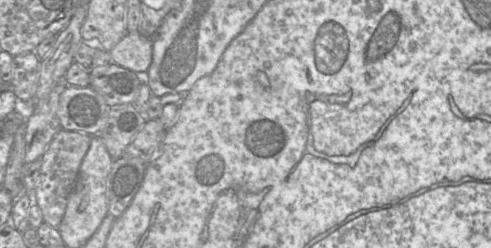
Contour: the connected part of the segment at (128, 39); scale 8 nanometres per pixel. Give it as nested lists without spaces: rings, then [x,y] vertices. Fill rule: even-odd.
[[[140,31],[127,34],[110,50],[112,60],[135,73],[148,72],[152,63],[153,37]]]

